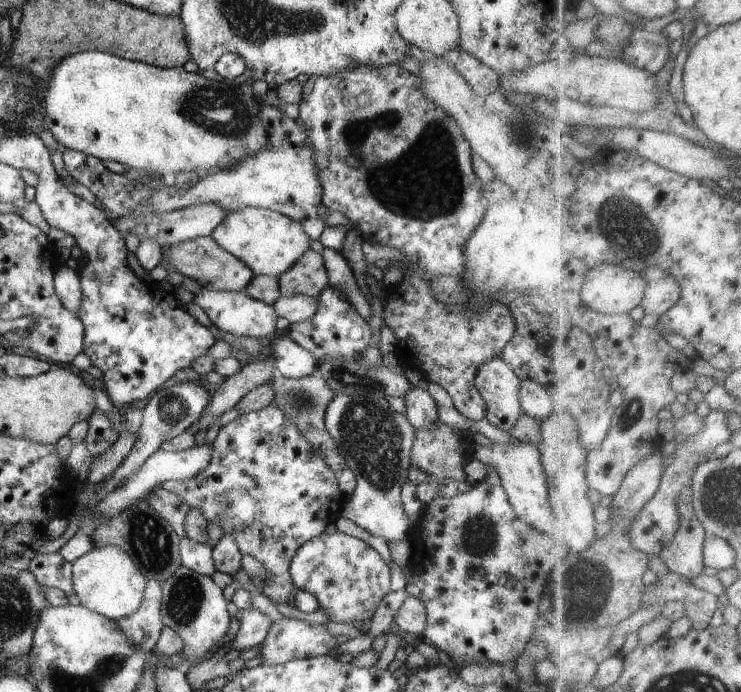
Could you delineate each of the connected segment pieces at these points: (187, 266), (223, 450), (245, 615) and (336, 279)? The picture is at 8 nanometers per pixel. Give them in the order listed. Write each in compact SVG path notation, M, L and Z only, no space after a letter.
M211 236L199 237L193 240L183 241L176 245L169 244L169 250L163 246L164 266L168 261L172 267L184 277L195 279L202 288L216 291L243 291L253 280L254 274L239 259L229 254L223 247L220 247Z
M273 403L261 410L241 414L236 418L236 420L230 422L230 424L226 424L226 426L220 429L220 433L212 443L211 448L210 465L201 474L198 474L192 479L185 479L184 481L168 480L161 486L165 490L172 492L179 498L182 498L183 502L187 503L188 507L191 509L197 509L206 518L208 523L215 523L217 526L220 526L224 533L230 534L233 537L234 542L236 542L238 551L242 555L250 555L252 558L260 562L266 569L268 580L263 588L264 595L268 597L272 603L281 602L288 604L290 592L295 588L289 572L292 558L294 558L296 552L300 549L300 546L303 546L312 538L323 534L330 523L336 523L337 519L342 515L341 513L345 503L348 501L348 497L340 492L336 473L332 468L327 466L324 459L316 454L315 448L311 442L303 436L303 433L293 420L284 415L284 411L280 407L276 407Z
M246 608L239 610L240 630L235 634L231 650L248 651L254 646L259 646L264 643L268 635L272 620L256 610L256 608Z
M324 248L321 256L329 279L329 286L338 290L358 310L360 316L366 320L372 318L372 306L360 291L354 273L342 253L336 249Z

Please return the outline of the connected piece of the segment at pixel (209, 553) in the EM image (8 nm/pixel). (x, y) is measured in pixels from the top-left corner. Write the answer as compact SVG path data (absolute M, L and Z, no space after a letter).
M182 537L179 540L181 566L200 575L211 576L217 569L213 564L213 548Z

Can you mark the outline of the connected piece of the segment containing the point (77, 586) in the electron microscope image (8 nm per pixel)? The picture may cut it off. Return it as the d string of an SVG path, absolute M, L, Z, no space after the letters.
M113 545L95 547L81 558L74 560L71 563L71 570L77 604L92 610L93 613L114 622L134 613L141 606L147 586L146 578L140 573L129 554L119 547Z

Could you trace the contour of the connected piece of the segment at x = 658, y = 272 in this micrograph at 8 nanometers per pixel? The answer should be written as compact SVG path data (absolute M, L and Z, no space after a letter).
M652 266L644 274L648 280L648 294L642 307L647 314L662 316L680 304L682 284L674 274L660 266Z

